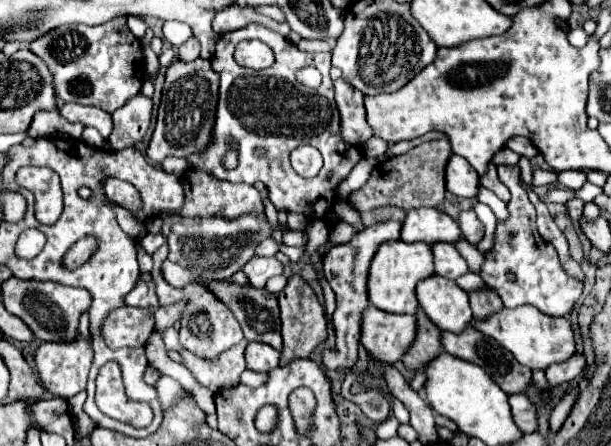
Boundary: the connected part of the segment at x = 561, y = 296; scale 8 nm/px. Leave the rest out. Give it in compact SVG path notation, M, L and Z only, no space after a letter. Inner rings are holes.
M501 165L497 171L499 171L499 179L511 191L509 219L497 225L495 245L489 253L485 253L485 263L479 275L489 287L493 287L499 293L507 309L513 309L519 305L533 305L545 315L567 317L573 311L577 299L581 297L583 283L579 283L577 279L569 277L563 271L555 247L539 235L535 225L535 207L531 205L527 191L519 185L519 179L521 179L519 165L511 165L511 167ZM509 273L515 275L515 281L507 279Z

